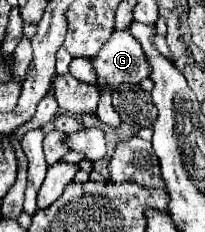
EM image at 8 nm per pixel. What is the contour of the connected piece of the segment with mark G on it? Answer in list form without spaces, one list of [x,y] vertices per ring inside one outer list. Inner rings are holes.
[[[114,31],[110,41],[100,49],[100,53],[92,57],[92,63],[98,73],[98,87],[110,87],[112,91],[120,83],[140,83],[150,75],[150,63],[146,61],[146,53],[128,31]]]

